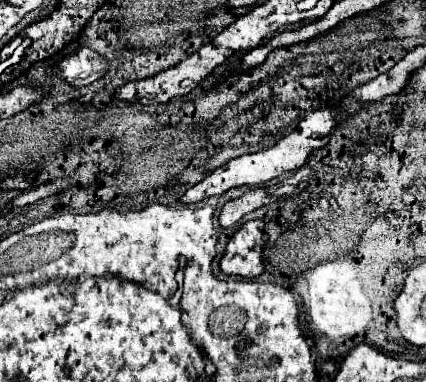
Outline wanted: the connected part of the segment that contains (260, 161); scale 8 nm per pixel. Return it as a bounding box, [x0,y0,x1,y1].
[178,109,336,205]

